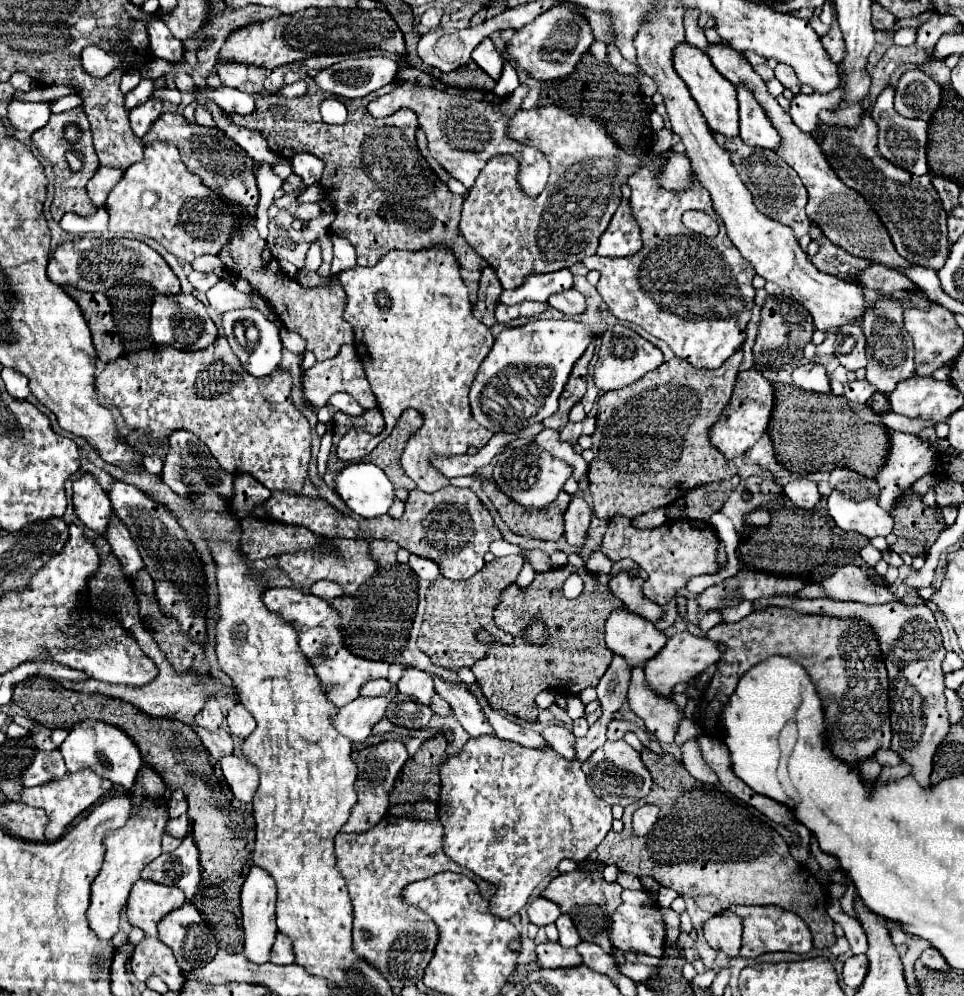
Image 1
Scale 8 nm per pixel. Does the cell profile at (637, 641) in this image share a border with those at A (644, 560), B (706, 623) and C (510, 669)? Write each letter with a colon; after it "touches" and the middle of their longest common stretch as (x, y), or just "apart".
A: apart
B: apart
C: touches (604, 630)

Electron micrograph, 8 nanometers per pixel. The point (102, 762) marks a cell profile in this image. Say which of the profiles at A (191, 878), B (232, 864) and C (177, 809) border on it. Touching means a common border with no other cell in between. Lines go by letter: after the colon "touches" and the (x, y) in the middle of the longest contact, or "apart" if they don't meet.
A: apart
B: touches (116, 727)
C: apart

